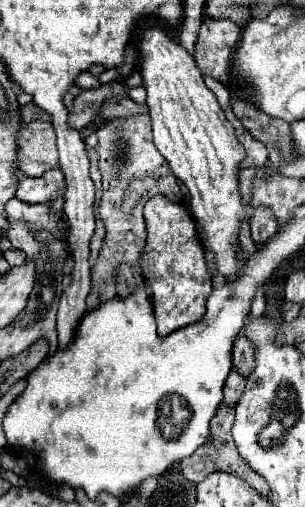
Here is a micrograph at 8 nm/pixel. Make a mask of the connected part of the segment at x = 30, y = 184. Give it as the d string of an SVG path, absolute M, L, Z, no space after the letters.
M48 170L40 178L32 178L32 176L18 172L16 182L18 182L16 198L22 202L28 202L28 204L46 202L56 194L64 194L64 188L66 188L62 170Z

